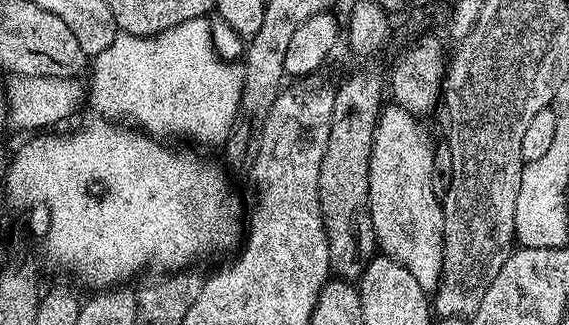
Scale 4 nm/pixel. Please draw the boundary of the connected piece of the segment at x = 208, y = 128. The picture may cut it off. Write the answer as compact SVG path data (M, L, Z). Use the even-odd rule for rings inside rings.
M209 17L193 18L192 20L184 20L184 24L176 24L172 28L168 28L159 34L152 34L145 38L142 35L115 33L112 44L108 44L108 48L104 48L104 52L93 55L92 62L94 67L90 70L90 78L88 77L88 102L98 114L108 114L109 119L116 120L120 114L131 114L136 121L142 124L141 129L152 136L166 136L162 134L188 134L192 138L199 138L202 142L218 142L225 143L226 137L234 128L234 121L238 119L238 109L240 108L240 98L242 89L244 88L244 76L246 71L241 61L226 61L218 54L213 46L213 34L210 31L211 19Z

